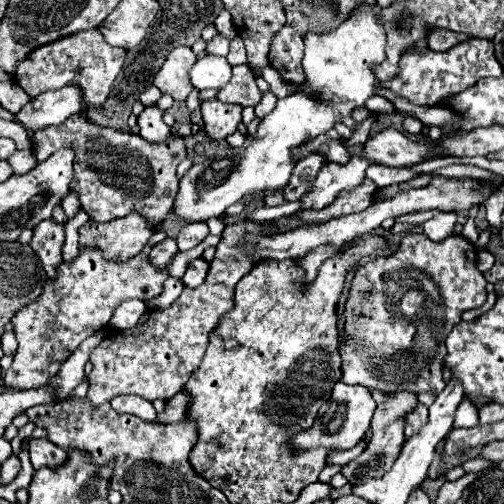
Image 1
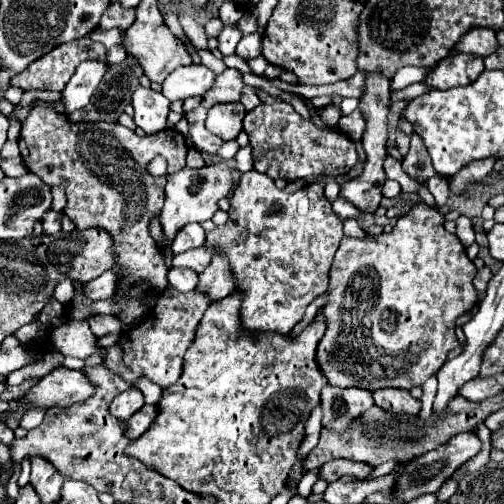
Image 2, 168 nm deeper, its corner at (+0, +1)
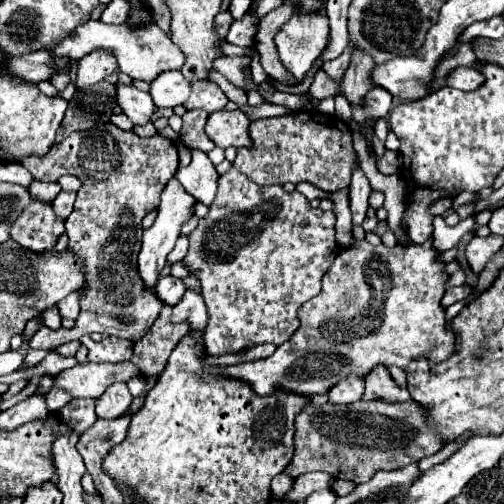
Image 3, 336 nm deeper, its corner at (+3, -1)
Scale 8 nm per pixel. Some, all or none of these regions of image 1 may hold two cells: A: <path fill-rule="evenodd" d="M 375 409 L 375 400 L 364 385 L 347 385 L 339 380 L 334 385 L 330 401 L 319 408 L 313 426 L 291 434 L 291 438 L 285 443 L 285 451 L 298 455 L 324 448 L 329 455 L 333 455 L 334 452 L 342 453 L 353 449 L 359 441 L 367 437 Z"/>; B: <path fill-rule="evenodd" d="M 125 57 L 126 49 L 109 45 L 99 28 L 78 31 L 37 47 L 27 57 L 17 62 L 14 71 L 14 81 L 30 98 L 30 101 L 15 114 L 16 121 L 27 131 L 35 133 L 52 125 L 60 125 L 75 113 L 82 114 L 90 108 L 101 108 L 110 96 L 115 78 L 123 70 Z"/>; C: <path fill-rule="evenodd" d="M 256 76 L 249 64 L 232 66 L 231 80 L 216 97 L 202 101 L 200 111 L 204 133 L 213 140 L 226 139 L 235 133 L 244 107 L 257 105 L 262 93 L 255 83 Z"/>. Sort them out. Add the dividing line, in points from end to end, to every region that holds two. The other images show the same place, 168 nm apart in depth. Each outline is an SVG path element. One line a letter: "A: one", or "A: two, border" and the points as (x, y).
A: one
B: two, border (30, 98), (49, 89), (58, 89), (71, 85), (79, 91), (79, 99), (84, 110)
C: two, border (215, 97), (229, 102), (243, 107)

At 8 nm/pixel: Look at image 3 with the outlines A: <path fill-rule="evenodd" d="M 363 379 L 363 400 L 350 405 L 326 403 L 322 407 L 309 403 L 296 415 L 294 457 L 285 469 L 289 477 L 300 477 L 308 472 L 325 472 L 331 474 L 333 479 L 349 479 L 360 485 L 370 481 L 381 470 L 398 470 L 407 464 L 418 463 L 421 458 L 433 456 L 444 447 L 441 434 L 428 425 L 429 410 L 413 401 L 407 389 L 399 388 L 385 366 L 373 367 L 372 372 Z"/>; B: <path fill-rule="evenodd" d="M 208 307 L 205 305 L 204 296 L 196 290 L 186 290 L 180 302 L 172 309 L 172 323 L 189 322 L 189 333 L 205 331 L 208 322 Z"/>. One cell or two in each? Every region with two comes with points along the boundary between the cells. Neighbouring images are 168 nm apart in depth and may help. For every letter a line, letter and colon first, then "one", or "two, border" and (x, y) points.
A: two, border (363, 399), (387, 402), (401, 402), (411, 399)
B: one

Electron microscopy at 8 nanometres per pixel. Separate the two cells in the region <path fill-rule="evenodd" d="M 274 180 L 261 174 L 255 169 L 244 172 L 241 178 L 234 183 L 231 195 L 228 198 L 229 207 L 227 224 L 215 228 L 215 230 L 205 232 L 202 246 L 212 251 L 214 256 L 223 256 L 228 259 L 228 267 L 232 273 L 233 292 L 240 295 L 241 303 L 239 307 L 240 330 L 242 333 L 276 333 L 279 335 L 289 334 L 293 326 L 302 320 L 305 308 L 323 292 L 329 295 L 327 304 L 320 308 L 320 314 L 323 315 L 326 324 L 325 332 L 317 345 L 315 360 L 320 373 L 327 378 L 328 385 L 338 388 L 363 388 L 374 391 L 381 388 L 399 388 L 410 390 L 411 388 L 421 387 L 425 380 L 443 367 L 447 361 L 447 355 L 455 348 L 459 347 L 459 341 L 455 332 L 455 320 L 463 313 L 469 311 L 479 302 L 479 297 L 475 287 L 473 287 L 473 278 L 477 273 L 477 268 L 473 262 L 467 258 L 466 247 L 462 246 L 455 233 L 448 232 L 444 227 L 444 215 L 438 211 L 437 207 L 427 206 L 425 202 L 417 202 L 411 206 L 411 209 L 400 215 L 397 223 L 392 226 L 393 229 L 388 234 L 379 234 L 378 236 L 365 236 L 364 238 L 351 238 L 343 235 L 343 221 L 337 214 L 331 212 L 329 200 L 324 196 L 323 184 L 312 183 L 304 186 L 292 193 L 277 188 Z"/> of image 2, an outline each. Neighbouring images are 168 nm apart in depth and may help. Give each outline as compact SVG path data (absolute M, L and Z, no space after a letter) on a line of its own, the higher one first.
M255 169L244 172L234 183L228 198L227 224L205 232L202 246L214 256L228 259L232 273L233 292L240 295L240 330L242 333L289 334L293 326L302 320L305 308L328 287L329 271L341 239L343 221L331 212L329 200L324 196L323 184L312 183L292 193L277 188L274 180Z
M417 202L411 206L411 209L400 215L397 223L392 226L393 229L388 234L379 234L378 236L365 236L364 238L351 238L346 235L341 239L337 253L334 256L331 271L329 271L327 294L327 304L320 308L320 314L323 315L326 324L325 332L317 345L315 360L320 373L327 378L328 385L338 388L363 388L374 391L381 388L399 388L410 390L411 388L421 387L425 380L443 367L447 361L447 355L455 348L459 347L459 341L455 332L455 320L463 313L469 311L479 302L479 297L475 287L473 287L473 278L477 273L477 268L473 262L467 258L466 247L462 246L455 233L448 232L444 227L444 215L438 211L437 207L427 206L425 202Z

